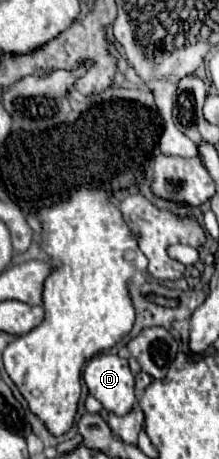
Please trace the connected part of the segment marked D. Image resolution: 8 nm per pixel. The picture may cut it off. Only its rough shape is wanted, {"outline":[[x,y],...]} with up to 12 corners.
{"outline":[[95,355],[83,379],[105,411],[135,403],[127,359]]}

